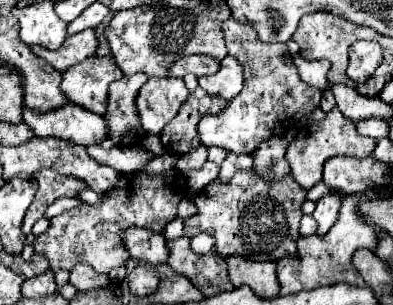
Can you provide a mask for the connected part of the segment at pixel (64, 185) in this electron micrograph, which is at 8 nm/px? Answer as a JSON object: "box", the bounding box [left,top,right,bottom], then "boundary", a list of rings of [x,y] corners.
{"box":[24,169,86,235],"boundary":[[[40,169],[36,175],[36,181],[38,181],[38,191],[36,191],[36,197],[32,201],[32,205],[28,207],[28,213],[26,213],[26,219],[24,219],[24,233],[28,235],[30,229],[34,227],[34,223],[44,217],[44,211],[60,197],[74,197],[78,195],[86,185],[74,177],[62,177],[58,175],[56,171],[52,169]]]}

